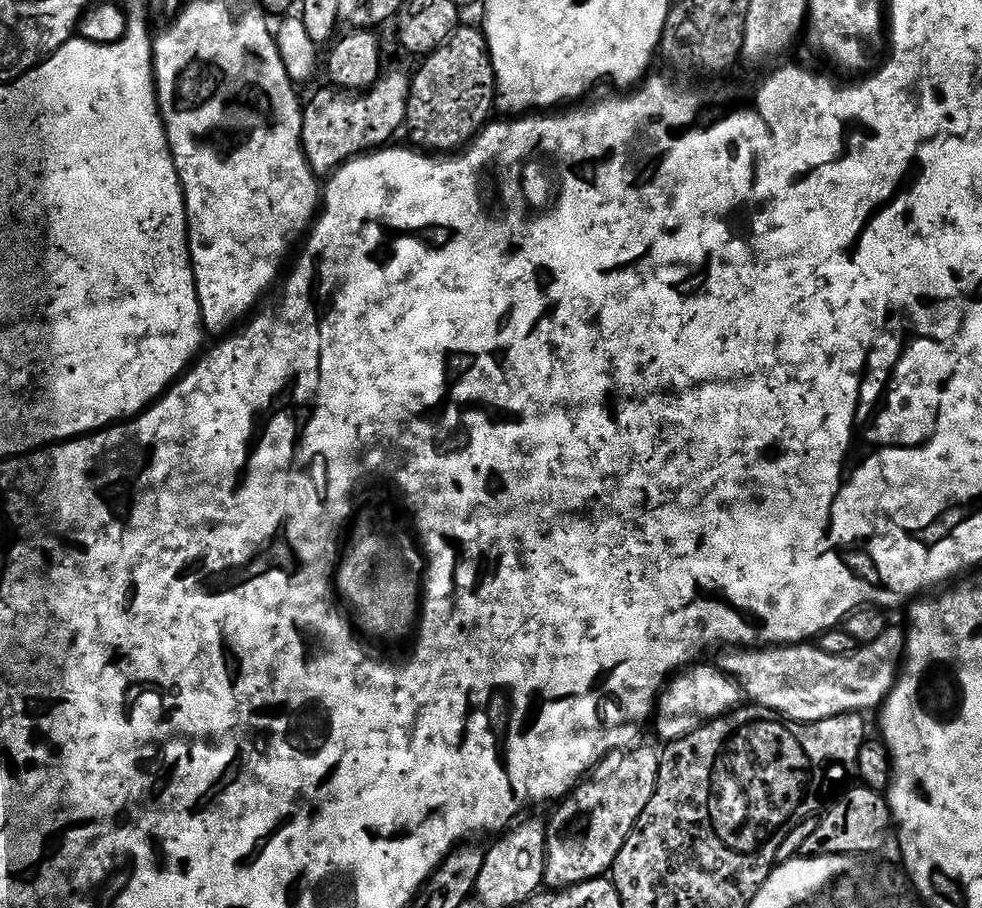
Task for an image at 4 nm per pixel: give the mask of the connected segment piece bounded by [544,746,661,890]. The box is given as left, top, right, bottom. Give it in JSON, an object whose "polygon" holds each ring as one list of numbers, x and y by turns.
{"polygon":[[636,747,609,752,592,769,587,779,576,785,572,796,575,805,573,804,569,809,569,813,577,819,577,825,572,829,572,836,565,842,549,842,548,861,544,871,544,882,549,889,563,890,587,880,599,880,605,874,611,873,614,862,618,858,626,838,630,838,642,810,646,810,650,798,654,798,660,773,661,753,655,752,652,748]]}

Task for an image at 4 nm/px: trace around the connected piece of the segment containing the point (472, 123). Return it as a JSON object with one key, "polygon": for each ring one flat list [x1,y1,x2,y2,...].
{"polygon":[[457,27,437,52,423,61,411,77,406,136,428,154,456,154,468,147,493,119,496,79,488,43,479,27]]}

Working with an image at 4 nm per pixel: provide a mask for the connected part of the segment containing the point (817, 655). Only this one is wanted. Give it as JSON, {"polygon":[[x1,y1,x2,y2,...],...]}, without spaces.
{"polygon":[[889,626,874,642,849,656,826,654,812,642,728,650,718,667,739,684,741,693,747,699,749,696,753,705,774,710,788,720,813,724,838,714,864,714,867,708,879,709,900,674,905,639,903,627]]}

